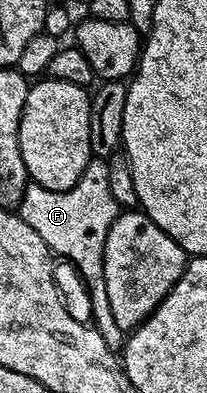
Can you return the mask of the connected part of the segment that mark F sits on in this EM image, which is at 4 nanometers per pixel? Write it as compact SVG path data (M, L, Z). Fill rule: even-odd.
M93 157L86 164L86 172L74 184L74 188L54 192L35 184L24 189L18 213L42 240L46 240L49 250L57 259L65 258L76 265L82 281L88 285L88 298L92 301L94 325L102 340L110 349L119 351L126 341L125 331L114 324L114 312L110 312L110 300L106 300L106 280L104 279L104 249L106 236L114 224L118 207L110 192L110 172L105 159Z

